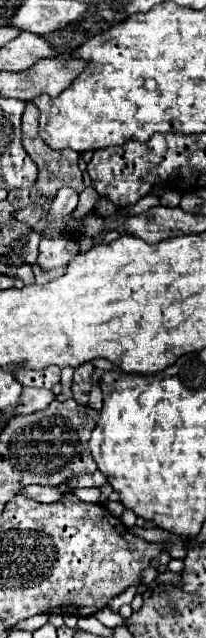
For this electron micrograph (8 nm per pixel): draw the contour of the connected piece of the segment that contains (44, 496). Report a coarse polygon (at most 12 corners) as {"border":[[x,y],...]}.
{"border":[[30,485],[20,493],[48,503],[64,499],[70,491],[60,487]]}

